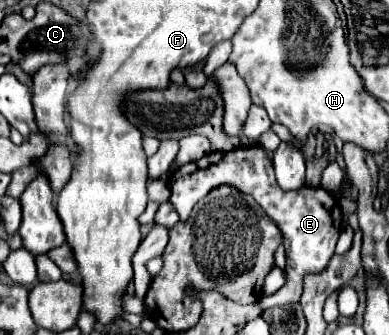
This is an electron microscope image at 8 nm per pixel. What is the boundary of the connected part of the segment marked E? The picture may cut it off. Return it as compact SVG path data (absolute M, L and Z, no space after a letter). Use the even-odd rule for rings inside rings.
M259 145L237 147L227 153L219 153L219 151L209 153L201 161L195 161L187 167L185 165L179 167L169 179L169 189L171 189L169 201L193 201L195 205L199 199L203 199L203 195L207 195L217 185L235 185L239 191L253 195L255 201L267 213L267 217L273 219L283 233L283 247L287 251L289 279L286 279L285 285L279 291L261 299L261 309L300 301L303 275L307 271L321 271L323 267L327 267L329 259L333 257L335 243L340 235L339 203L331 197L329 191L321 187L305 185L295 191L283 191L275 181L271 157ZM335 211L337 211L337 219L333 217Z

